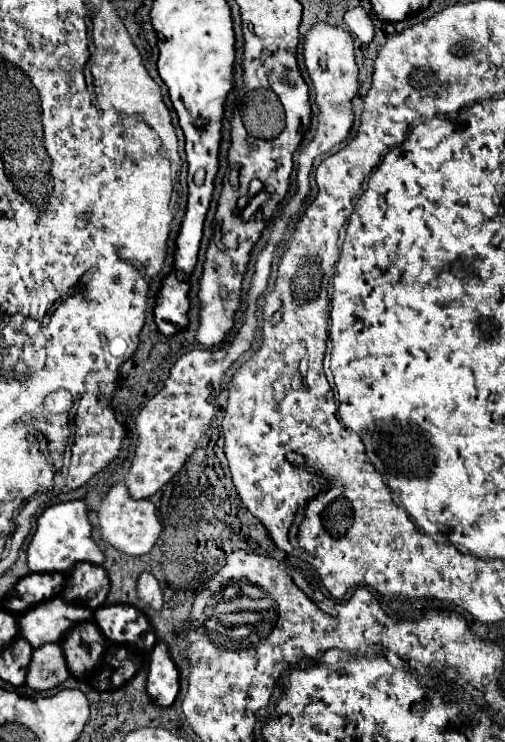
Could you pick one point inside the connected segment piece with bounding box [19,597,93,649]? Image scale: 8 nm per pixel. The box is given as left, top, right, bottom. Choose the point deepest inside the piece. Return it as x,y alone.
48,621

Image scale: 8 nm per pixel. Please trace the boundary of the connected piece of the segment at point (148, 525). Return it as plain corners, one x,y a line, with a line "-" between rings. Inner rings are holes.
123,483
113,485
105,493
105,497
101,499
101,507
97,511
97,517
99,517
99,529
101,529
103,541
107,541
111,547
115,547
117,551
127,553
127,555
149,553
161,533
161,523
155,515
155,505
149,499
141,499
141,501
133,499
127,493
127,487

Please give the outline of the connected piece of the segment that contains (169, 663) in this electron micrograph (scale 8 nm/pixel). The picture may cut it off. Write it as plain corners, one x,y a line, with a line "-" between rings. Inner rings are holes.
163,641
155,645
151,651
149,661
149,675
147,675
147,693
151,701
159,707
173,705
179,693
179,671
169,655
169,649

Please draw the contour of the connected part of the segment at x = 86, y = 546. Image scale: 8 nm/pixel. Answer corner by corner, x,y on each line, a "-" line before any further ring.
67,501
47,507
39,519
35,535
27,549
27,563
33,573
67,573
73,569
75,563
89,561
89,563
103,563
103,553
91,537
91,525
87,519
87,507
83,501

